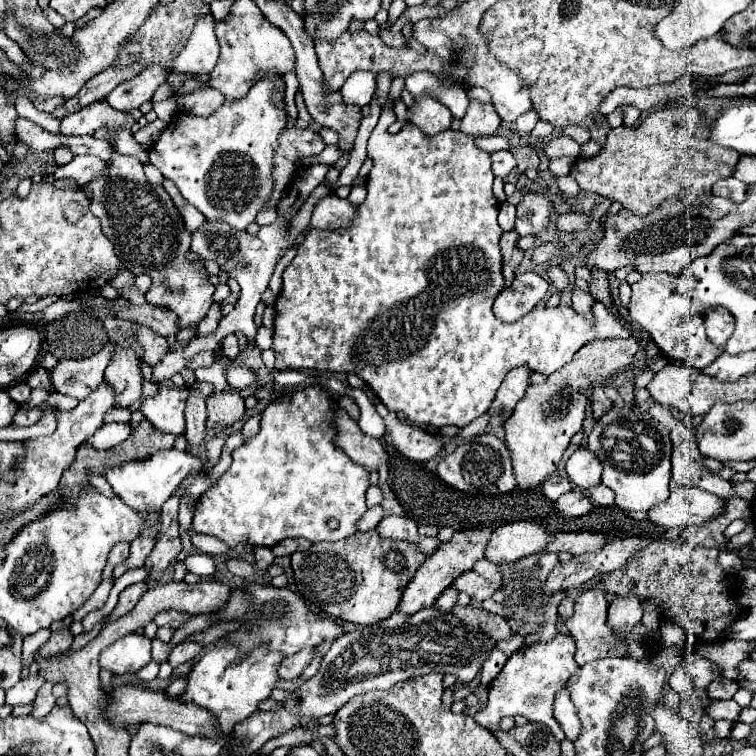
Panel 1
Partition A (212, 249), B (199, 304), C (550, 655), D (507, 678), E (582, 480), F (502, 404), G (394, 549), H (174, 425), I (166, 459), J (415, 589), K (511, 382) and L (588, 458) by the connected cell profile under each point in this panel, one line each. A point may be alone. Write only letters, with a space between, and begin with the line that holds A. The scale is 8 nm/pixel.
A
B
C D
E L
F K
G
H
I
J

